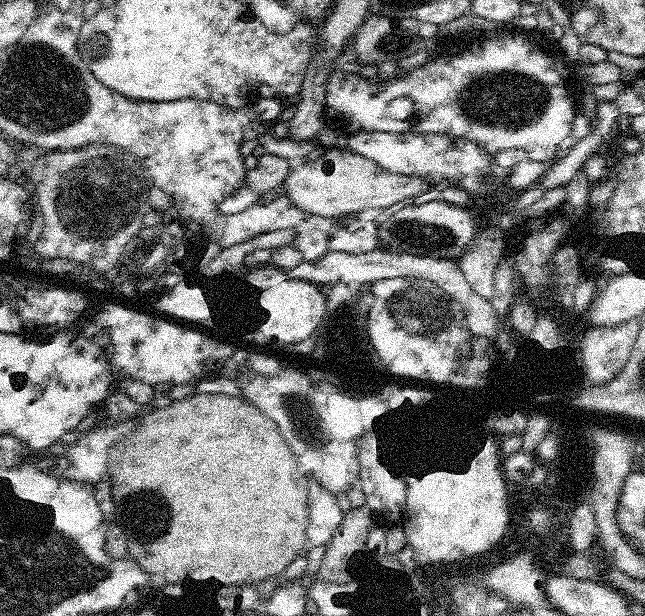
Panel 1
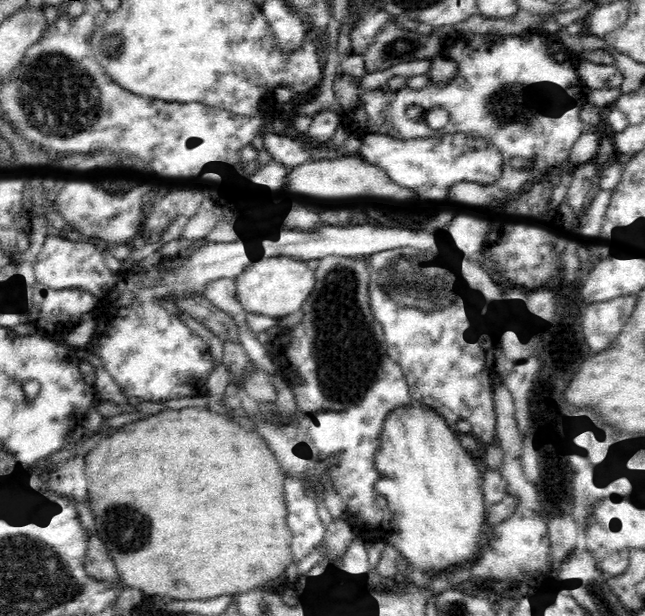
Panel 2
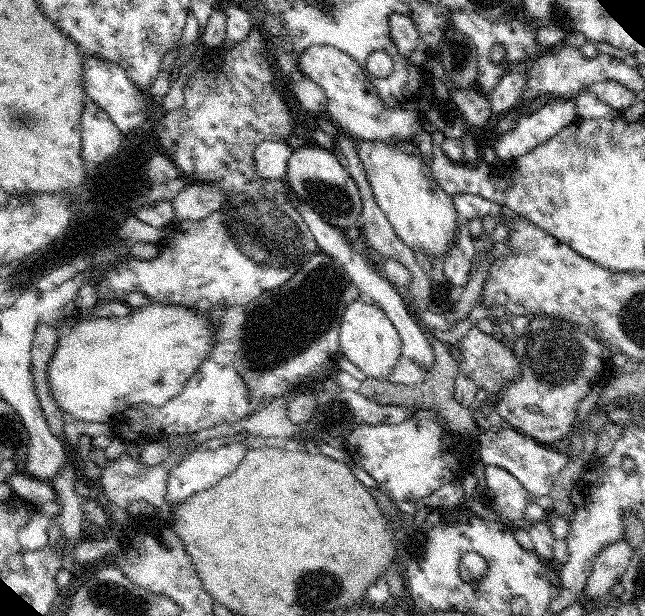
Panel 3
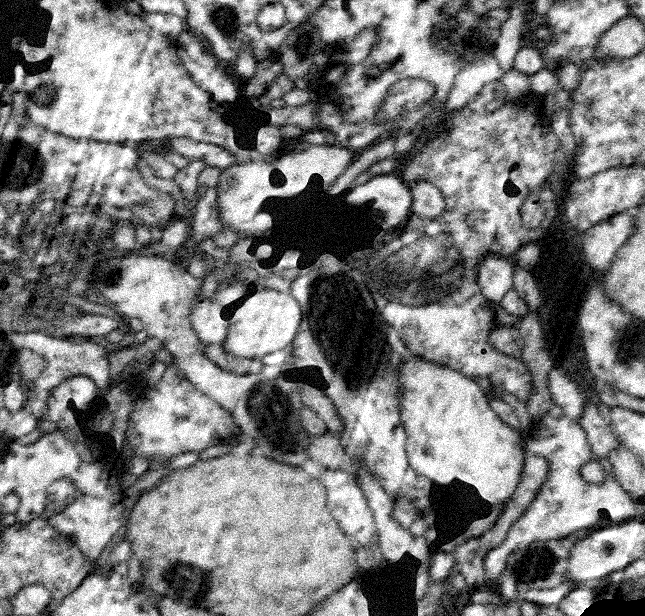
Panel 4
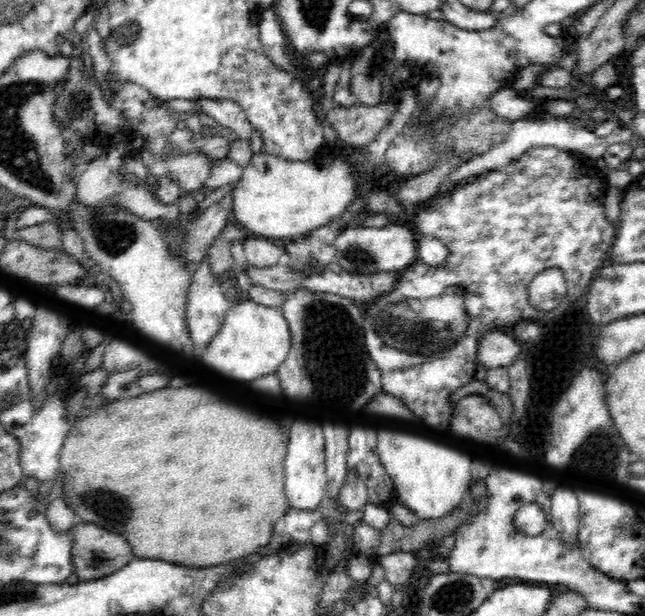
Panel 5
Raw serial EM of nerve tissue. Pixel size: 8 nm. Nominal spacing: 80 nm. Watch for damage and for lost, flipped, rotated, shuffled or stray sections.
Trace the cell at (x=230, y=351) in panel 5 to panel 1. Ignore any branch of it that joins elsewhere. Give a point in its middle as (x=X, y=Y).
(x=285, y=312)

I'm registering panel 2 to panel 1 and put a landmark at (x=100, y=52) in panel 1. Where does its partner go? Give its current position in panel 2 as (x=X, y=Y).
(x=112, y=54)

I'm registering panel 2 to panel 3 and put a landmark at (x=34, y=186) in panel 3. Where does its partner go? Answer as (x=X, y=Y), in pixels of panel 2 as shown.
(x=620, y=403)

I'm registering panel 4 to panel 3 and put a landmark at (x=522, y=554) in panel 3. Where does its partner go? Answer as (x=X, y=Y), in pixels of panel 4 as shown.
(x=32, y=447)

